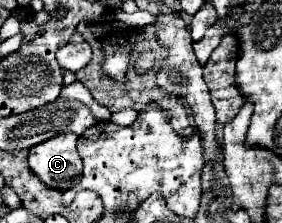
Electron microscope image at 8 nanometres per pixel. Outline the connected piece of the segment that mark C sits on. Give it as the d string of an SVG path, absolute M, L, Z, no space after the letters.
M58 134L58 138L30 148L28 166L44 186L64 192L78 184L82 178L82 160L76 152L76 140L76 134Z

